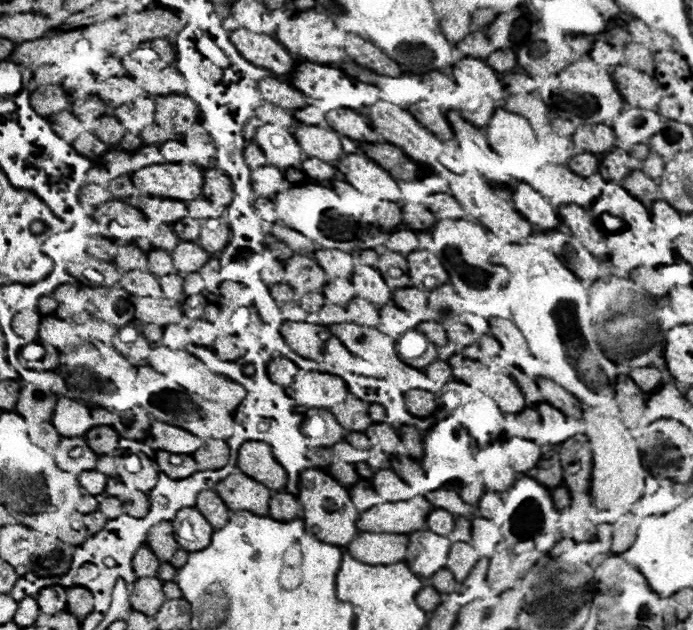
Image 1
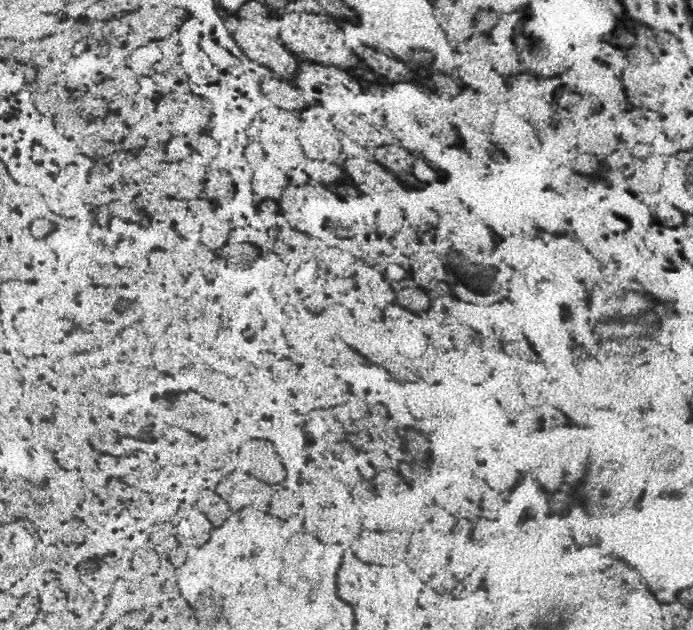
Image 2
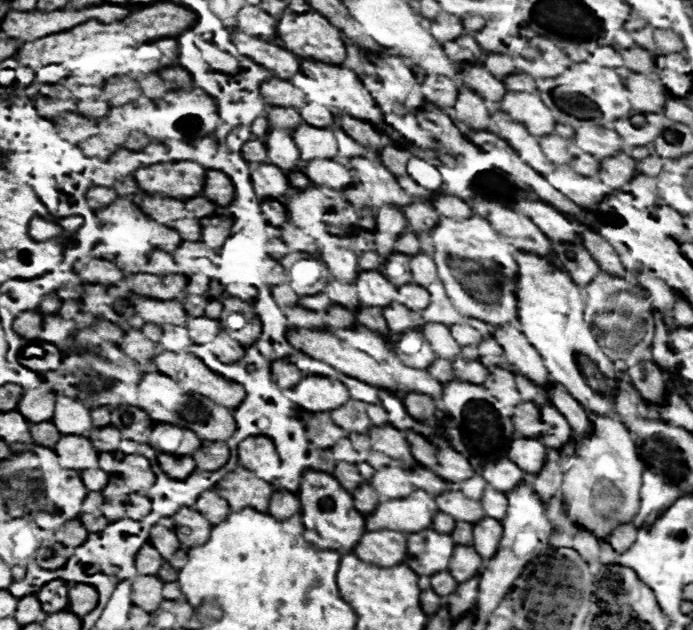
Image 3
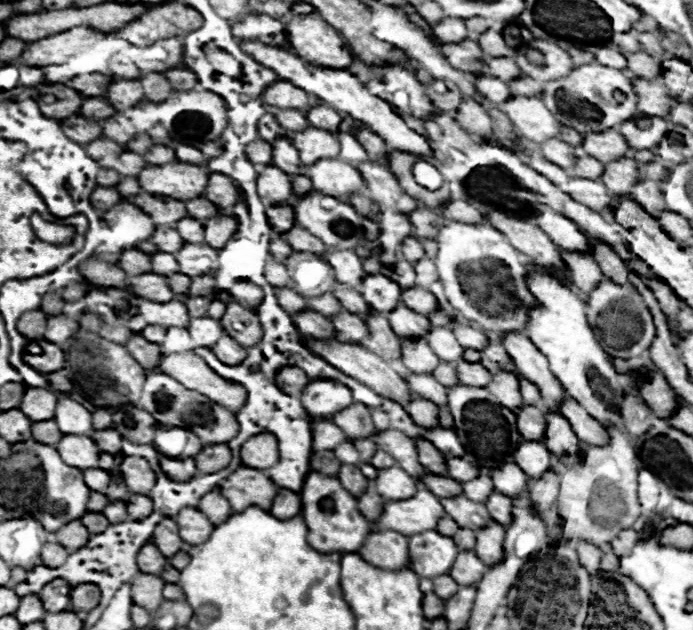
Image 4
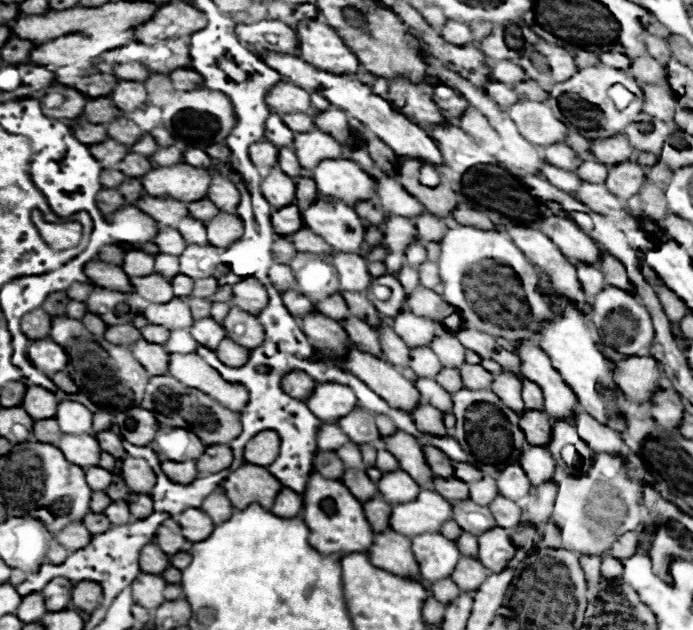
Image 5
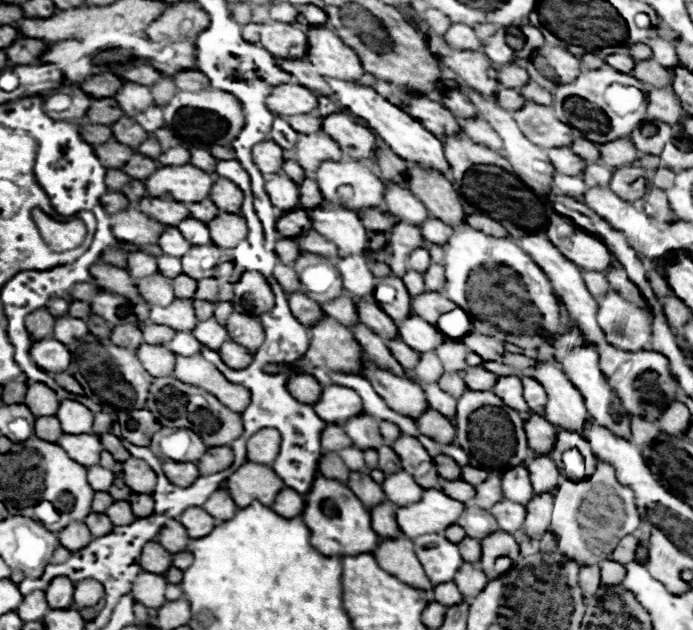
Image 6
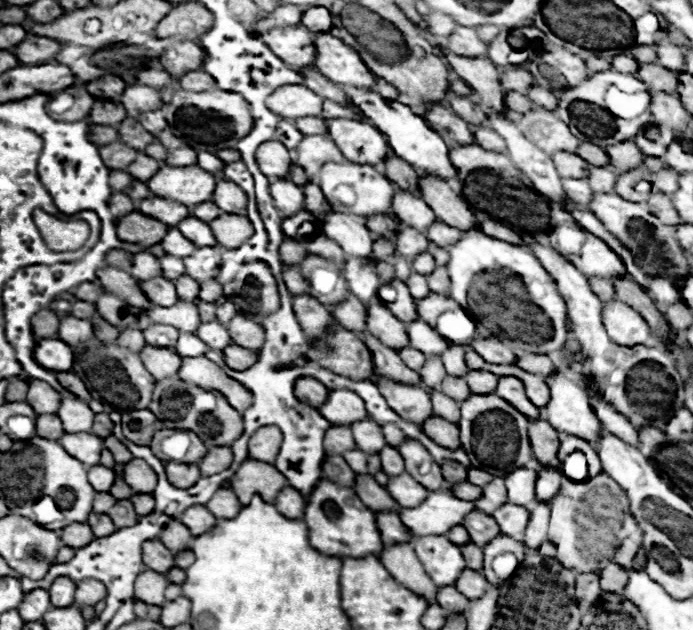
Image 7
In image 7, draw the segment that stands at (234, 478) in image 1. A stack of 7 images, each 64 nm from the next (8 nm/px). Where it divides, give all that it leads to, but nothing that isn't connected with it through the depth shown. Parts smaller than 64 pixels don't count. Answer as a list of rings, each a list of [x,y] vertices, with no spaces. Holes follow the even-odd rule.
[[[250,458],[228,480],[228,486],[236,492],[236,498],[242,506],[248,506],[254,494],[262,496],[264,502],[272,504],[272,486],[276,498],[276,492],[280,492],[286,484],[286,478],[272,464],[264,464]]]

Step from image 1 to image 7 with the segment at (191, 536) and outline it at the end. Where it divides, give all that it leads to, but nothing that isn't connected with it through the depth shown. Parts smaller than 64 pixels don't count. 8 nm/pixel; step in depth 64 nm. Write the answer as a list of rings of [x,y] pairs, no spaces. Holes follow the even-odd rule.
[[[190,506],[180,516],[180,522],[184,522],[188,526],[192,536],[200,536],[216,526],[216,516],[212,516],[206,506]]]

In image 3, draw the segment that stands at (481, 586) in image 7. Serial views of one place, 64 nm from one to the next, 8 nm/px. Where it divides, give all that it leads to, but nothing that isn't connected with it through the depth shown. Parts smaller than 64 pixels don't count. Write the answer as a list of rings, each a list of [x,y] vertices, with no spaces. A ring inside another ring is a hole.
[[[456,546],[456,550],[452,552],[450,564],[448,564],[448,572],[458,580],[468,580],[472,578],[476,572],[482,572],[480,566],[486,566],[486,560],[482,560],[482,556],[476,552],[474,546]]]

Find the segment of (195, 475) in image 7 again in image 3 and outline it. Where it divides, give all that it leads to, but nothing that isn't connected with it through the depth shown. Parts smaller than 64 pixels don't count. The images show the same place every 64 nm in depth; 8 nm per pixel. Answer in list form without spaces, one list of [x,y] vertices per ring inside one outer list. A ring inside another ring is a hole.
[[[158,454],[158,464],[170,478],[176,478],[176,480],[184,480],[196,470],[196,464],[190,456],[182,456],[176,460],[168,454]]]

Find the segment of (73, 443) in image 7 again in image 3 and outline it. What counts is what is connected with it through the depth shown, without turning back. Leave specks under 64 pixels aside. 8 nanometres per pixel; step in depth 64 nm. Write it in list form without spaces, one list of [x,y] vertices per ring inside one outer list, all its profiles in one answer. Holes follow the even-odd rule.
[[[62,436],[54,446],[54,452],[60,458],[62,468],[68,470],[96,470],[98,468],[98,450],[88,438],[82,436]]]

